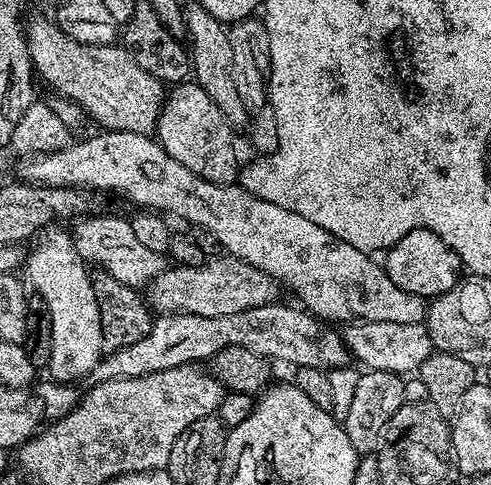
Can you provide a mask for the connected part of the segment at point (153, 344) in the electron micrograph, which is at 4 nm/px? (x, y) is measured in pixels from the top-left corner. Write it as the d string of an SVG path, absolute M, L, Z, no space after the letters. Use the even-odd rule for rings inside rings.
M257 306L228 316L196 316L162 312L150 323L150 331L136 344L109 351L98 361L88 375L91 383L107 382L117 378L135 378L157 370L167 370L187 364L202 364L224 348L240 346L256 352L267 360L279 358L291 362L291 367L317 366L321 368L345 367L352 355L346 349L346 339L333 330L333 325L319 320L305 308L294 306Z

